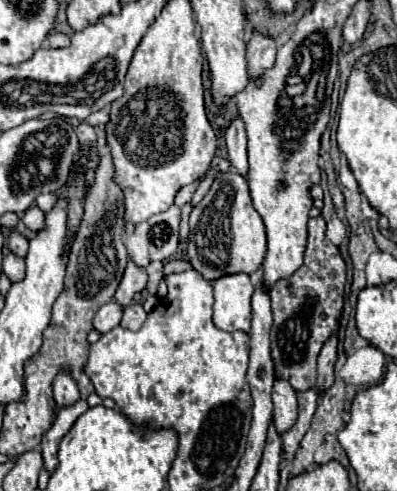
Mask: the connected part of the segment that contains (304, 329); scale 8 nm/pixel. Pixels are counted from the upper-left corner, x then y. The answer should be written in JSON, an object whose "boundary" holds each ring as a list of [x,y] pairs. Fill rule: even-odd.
{"boundary":[[[322,217],[308,221],[308,247],[304,253],[304,265],[290,275],[288,279],[280,279],[274,289],[270,291],[272,299],[272,329],[270,329],[270,341],[272,341],[272,361],[276,379],[286,379],[294,391],[308,391],[316,383],[316,359],[326,343],[326,339],[338,331],[338,323],[342,317],[342,305],[344,305],[344,285],[346,285],[346,265],[340,257],[340,251],[336,245],[332,245],[326,235],[326,223]]]}

